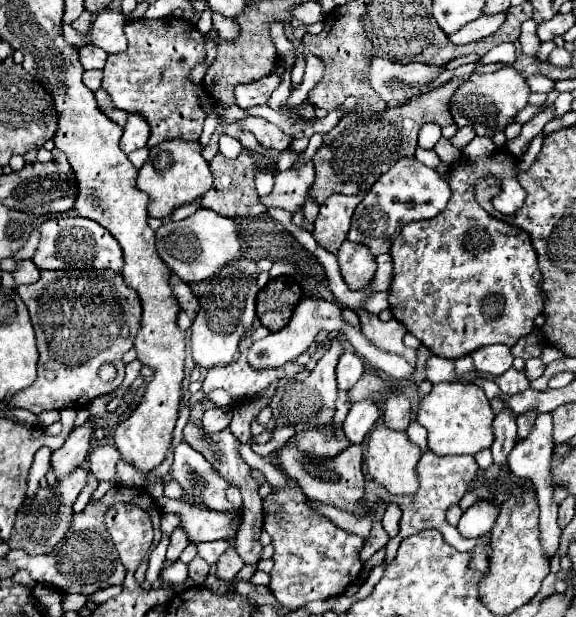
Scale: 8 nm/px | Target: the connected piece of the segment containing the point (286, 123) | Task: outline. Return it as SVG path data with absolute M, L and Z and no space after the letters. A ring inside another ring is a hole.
M268 104L260 106L260 108L248 108L250 116L260 116L260 118L266 118L268 122L276 124L284 134L288 136L294 136L296 132L302 132L304 126L306 126L306 120L302 116L298 116L296 112L290 112L290 110L272 110Z

